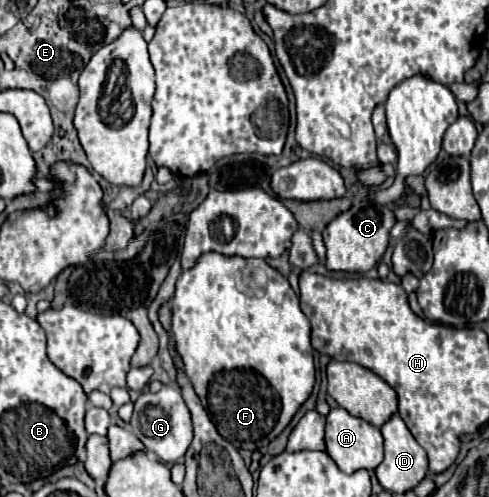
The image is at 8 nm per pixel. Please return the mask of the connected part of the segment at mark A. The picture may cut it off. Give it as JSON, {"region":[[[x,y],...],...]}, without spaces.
{"region":[[[342,407],[330,409],[330,413],[326,415],[326,453],[334,459],[338,469],[342,469],[344,473],[354,473],[358,469],[372,471],[382,463],[382,457],[384,457],[382,449],[384,445],[382,445],[382,435],[378,427],[370,425],[360,417],[350,415]]]}

